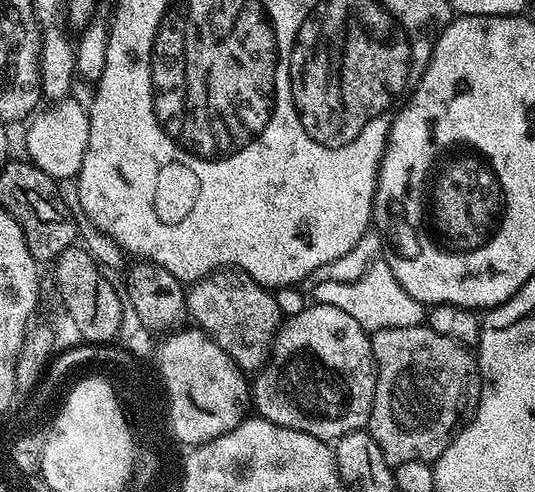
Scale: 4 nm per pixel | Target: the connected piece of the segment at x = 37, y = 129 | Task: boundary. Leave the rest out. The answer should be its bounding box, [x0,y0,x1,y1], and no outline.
[26,97,90,181]

